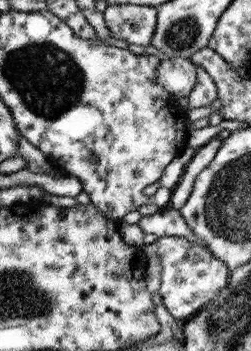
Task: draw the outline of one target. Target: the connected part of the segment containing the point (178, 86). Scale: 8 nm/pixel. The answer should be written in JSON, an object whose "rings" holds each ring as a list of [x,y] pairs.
{"rings":[[[168,57],[160,60],[157,82],[173,97],[188,96],[196,85],[197,69],[189,58]]]}

